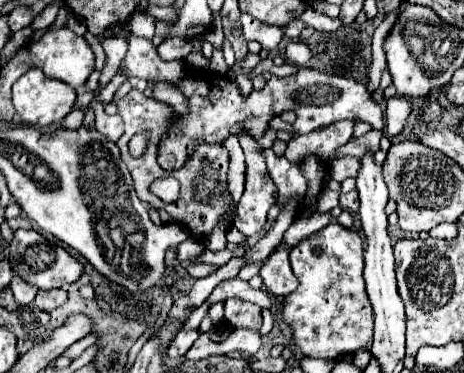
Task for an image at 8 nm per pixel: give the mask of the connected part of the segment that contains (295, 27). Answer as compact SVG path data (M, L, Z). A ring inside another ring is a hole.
M295 19L295 21L287 23L287 27L281 27L281 31L283 31L283 35L285 35L287 39L299 39L301 29L305 29L305 27L307 27L307 25L305 25L301 19Z

